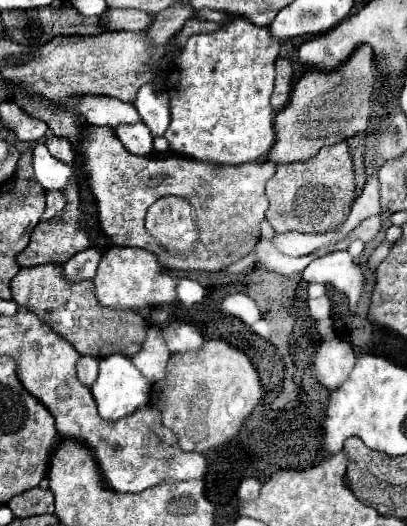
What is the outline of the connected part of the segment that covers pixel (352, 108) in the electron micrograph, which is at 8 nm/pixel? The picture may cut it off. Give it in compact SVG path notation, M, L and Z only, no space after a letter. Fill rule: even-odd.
M368 44L358 46L342 66L330 72L308 68L294 84L290 102L274 118L276 142L268 152L268 160L274 164L308 160L316 156L320 148L344 142L346 138L364 132L368 126L374 84L372 48Z

